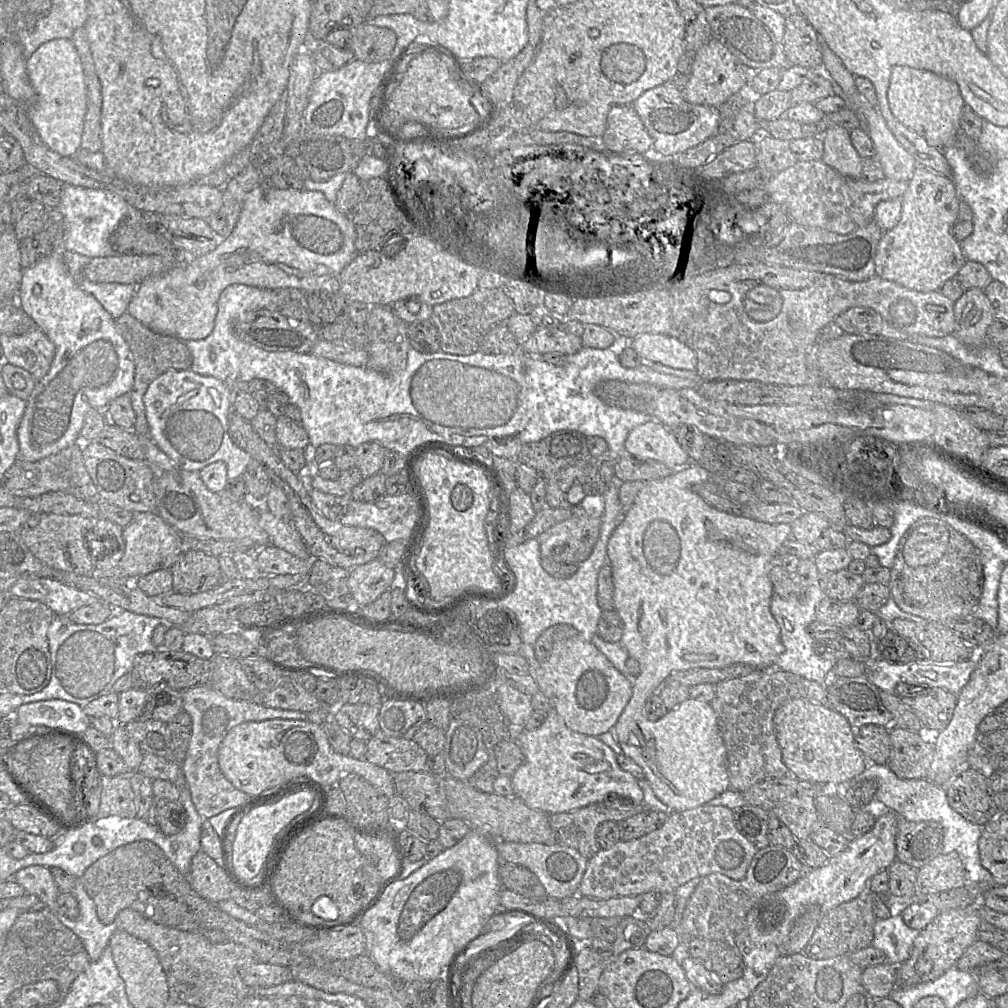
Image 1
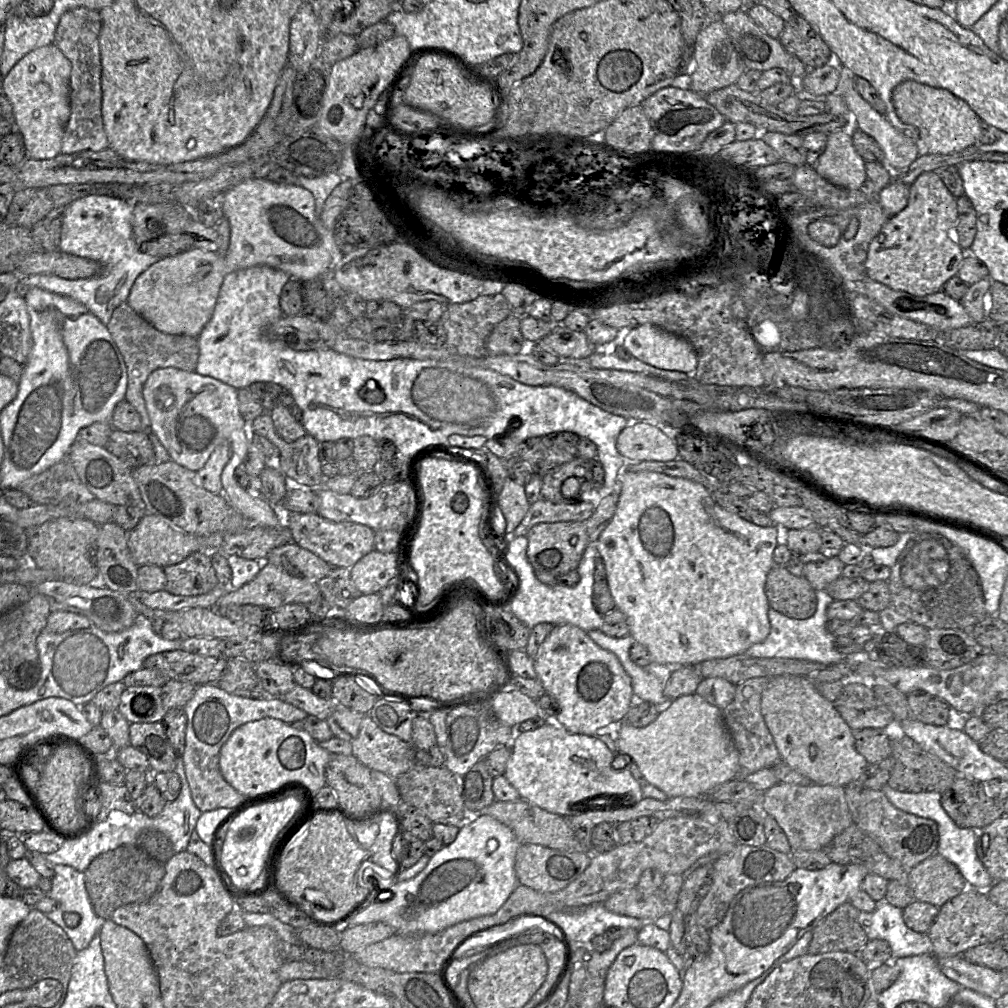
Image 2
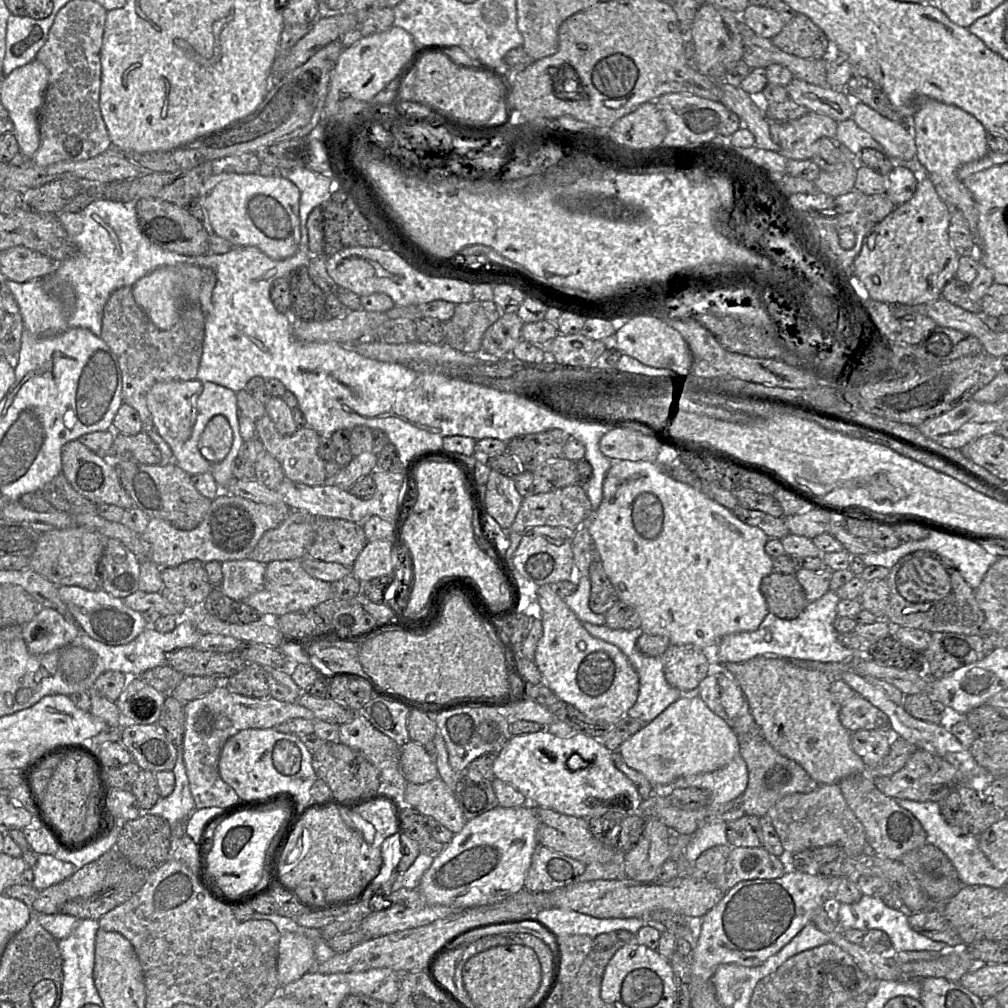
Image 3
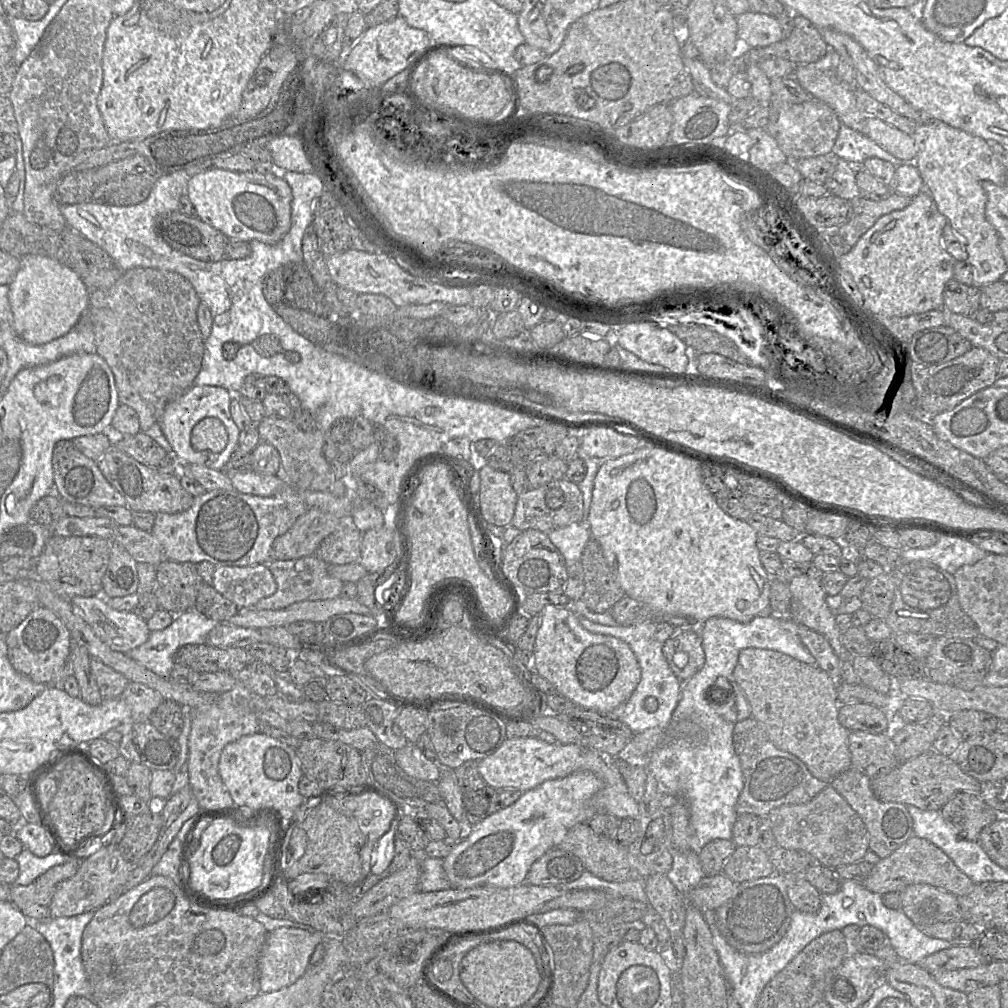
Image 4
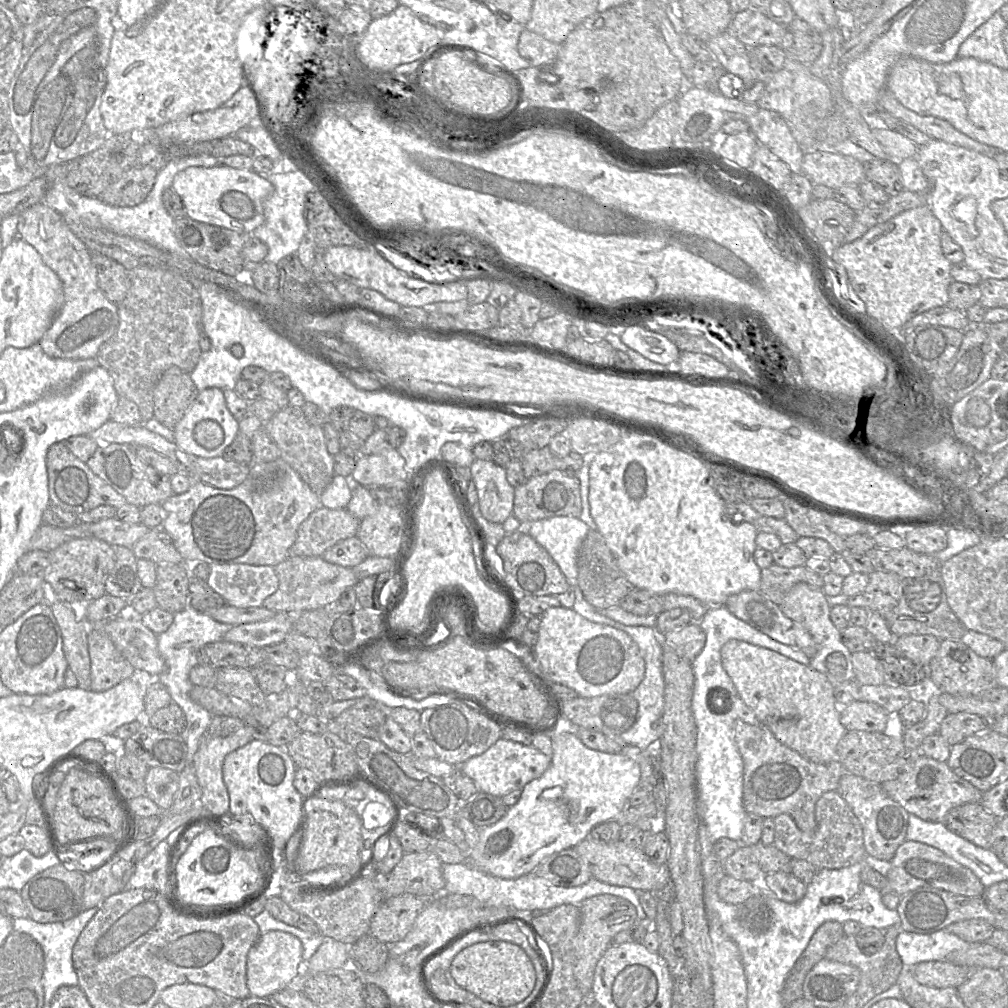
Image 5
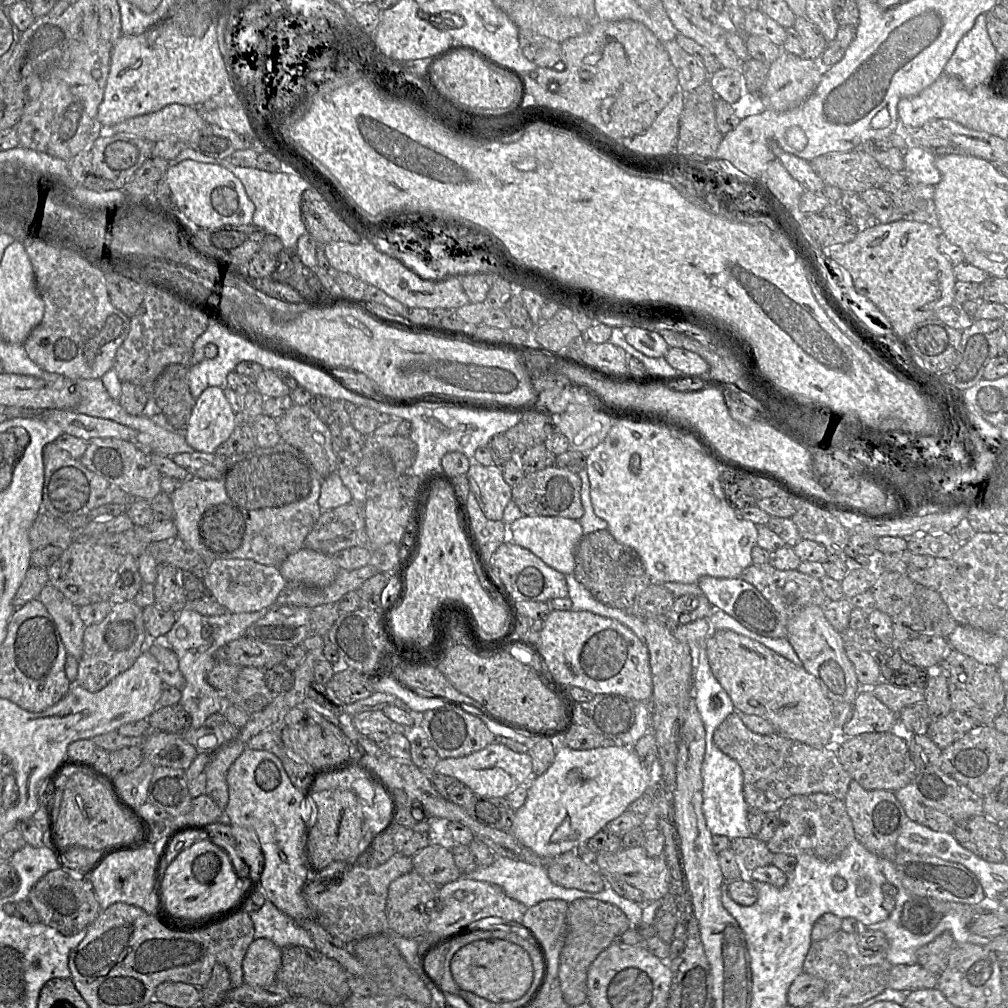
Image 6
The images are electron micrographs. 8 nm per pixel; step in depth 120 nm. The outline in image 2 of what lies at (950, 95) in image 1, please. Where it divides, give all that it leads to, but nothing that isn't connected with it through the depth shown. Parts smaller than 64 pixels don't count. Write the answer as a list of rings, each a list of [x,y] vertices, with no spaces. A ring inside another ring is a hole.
[[[906,80],[893,89],[892,103],[898,117],[919,130],[919,143],[923,152],[950,154],[977,144],[980,118],[966,101],[946,89]]]

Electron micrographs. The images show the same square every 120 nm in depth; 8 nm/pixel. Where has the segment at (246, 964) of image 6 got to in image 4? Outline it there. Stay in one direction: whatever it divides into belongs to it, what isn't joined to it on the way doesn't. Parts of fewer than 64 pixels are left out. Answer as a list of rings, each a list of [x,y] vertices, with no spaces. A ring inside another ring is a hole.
[[[282,927],[269,932],[258,962],[261,992],[275,992],[295,983],[308,969],[315,948],[325,940],[320,931]]]

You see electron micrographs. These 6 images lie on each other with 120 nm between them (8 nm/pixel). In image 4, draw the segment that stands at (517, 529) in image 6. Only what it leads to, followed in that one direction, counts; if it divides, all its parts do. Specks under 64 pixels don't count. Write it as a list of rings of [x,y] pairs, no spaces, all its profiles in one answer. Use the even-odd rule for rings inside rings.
[[[572,523],[547,533],[565,559],[566,566],[580,561],[583,549],[591,537],[588,525]]]

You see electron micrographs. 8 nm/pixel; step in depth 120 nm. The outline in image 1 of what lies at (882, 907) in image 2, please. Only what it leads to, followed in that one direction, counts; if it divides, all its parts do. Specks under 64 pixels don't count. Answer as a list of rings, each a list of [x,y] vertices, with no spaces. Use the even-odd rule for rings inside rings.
[[[897,909],[890,917],[876,920],[871,945],[886,955],[886,962],[898,966],[909,958],[919,933],[904,923]]]

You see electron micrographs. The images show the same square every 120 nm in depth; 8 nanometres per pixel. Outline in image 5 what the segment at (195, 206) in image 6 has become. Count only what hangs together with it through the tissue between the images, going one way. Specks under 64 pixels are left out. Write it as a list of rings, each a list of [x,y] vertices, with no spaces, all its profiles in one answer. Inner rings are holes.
[[[190,166],[175,175],[172,189],[180,196],[187,217],[242,234],[251,234],[263,224],[264,202],[274,192],[266,175],[227,166]]]

